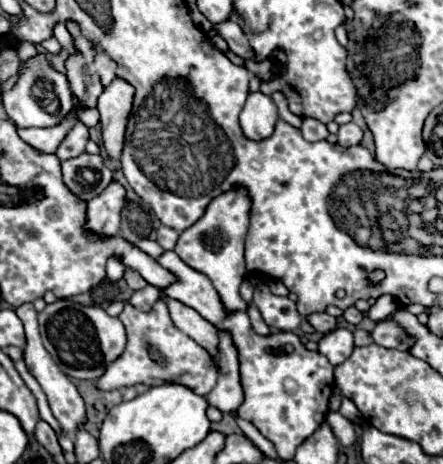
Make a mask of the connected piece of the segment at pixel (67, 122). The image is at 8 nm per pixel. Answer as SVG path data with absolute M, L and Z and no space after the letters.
M72 109L68 115L62 117L62 121L54 127L48 127L48 129L18 129L18 135L28 143L32 145L34 149L38 151L44 151L44 153L54 153L60 143L64 141L64 137L68 135L68 131L78 123L78 117L76 117L76 111Z

